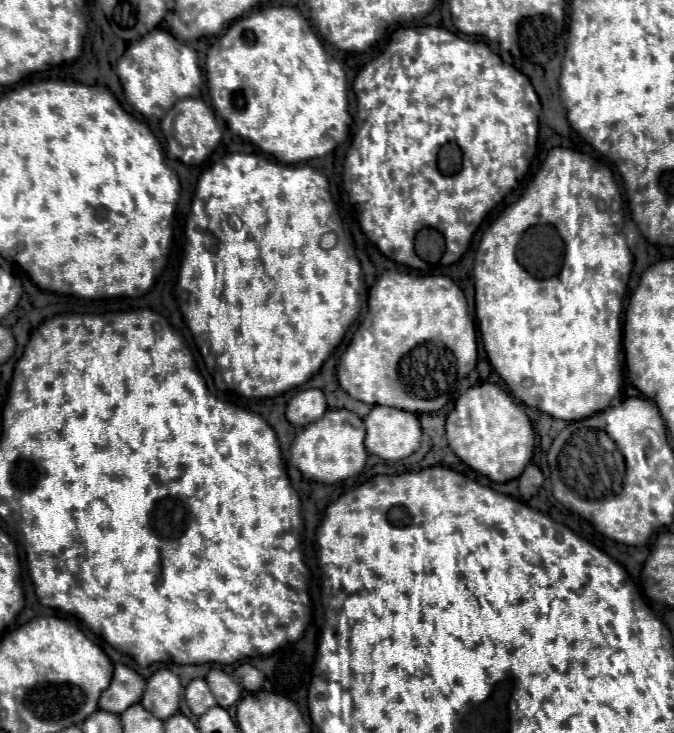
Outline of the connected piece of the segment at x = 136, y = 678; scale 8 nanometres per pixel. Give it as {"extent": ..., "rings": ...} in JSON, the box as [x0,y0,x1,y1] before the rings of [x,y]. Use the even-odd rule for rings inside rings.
{"extent":[100,665,146,713],"rings":[[[116,665],[110,687],[100,697],[100,709],[110,713],[124,713],[130,705],[138,703],[144,693],[146,681],[128,665]]]}

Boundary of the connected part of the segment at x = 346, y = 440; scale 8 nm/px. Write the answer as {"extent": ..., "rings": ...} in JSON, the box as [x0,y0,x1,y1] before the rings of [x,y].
{"extent":[290,409,366,483],"rings":[[[328,409],[320,421],[306,425],[290,447],[290,463],[300,469],[306,479],[320,483],[336,483],[358,475],[366,465],[364,421],[348,409]]]}

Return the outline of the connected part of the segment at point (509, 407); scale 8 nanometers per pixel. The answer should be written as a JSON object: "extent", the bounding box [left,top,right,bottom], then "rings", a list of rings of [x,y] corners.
{"extent":[446,383,534,483],"rings":[[[494,383],[474,385],[458,397],[456,407],[450,411],[446,419],[446,437],[448,437],[450,449],[468,467],[472,467],[474,471],[486,475],[490,481],[496,481],[496,483],[506,483],[510,479],[516,479],[524,471],[524,467],[530,463],[532,451],[534,451],[534,429],[532,429],[528,415],[524,413],[523,406],[510,397],[507,391]]]}

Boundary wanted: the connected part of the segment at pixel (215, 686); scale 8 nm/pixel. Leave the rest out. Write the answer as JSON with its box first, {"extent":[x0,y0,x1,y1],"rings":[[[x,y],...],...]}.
{"extent":[206,669,242,709],"rings":[[[210,669],[206,675],[206,681],[208,681],[208,687],[210,687],[212,695],[216,697],[218,705],[224,709],[228,709],[232,703],[236,703],[242,695],[242,687],[222,669]]]}

